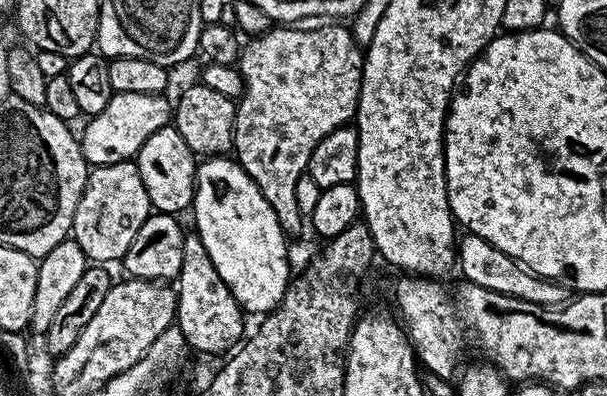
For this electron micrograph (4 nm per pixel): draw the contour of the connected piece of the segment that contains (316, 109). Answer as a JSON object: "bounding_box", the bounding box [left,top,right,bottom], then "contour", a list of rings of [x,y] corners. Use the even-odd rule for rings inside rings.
{"bounding_box":[232,25,363,237],"contour":[[[301,25],[274,26],[261,35],[252,36],[242,46],[239,56],[245,88],[236,100],[232,154],[247,177],[255,181],[259,193],[267,197],[267,205],[275,209],[275,217],[279,217],[279,225],[289,237],[293,237],[303,223],[295,201],[295,185],[306,174],[315,145],[319,145],[327,133],[346,126],[356,116],[361,92],[363,47],[353,39],[350,28],[345,25],[310,27],[313,27],[310,31],[304,31]]]}

